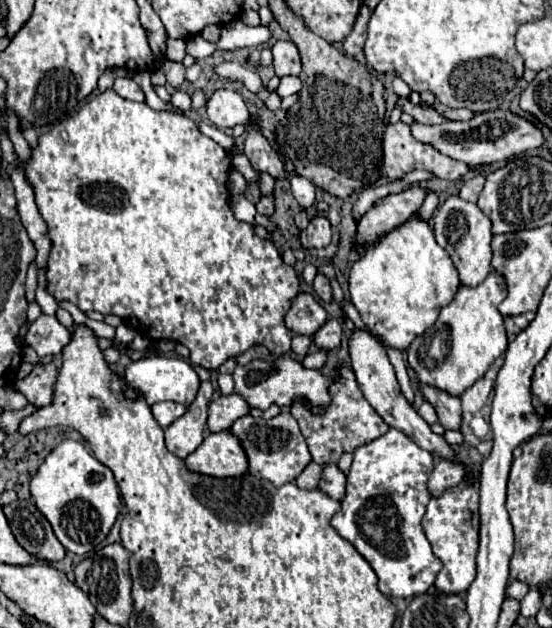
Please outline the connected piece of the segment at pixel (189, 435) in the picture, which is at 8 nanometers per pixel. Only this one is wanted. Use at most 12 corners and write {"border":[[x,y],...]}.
{"border":[[201,382],[187,414],[165,430],[165,444],[187,458],[203,442],[211,382]]}

